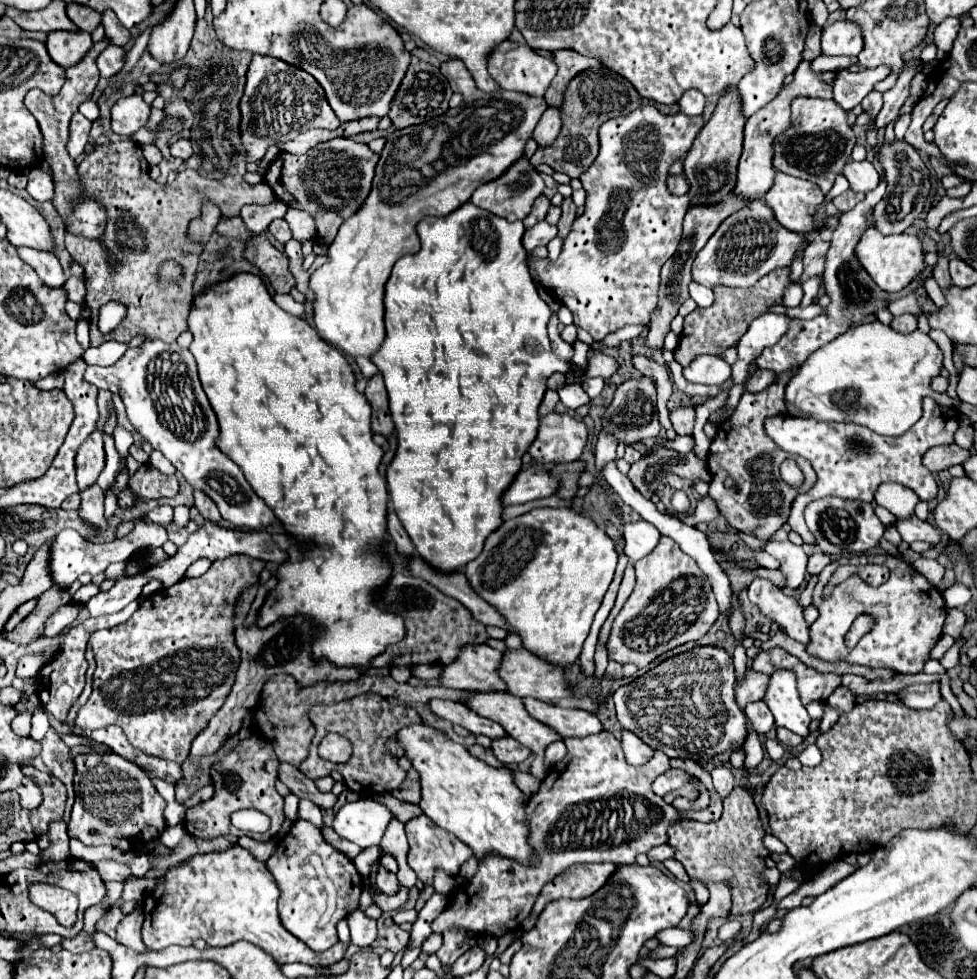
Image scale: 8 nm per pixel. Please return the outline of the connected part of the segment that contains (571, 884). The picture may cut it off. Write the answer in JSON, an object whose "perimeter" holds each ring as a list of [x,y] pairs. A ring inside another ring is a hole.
{"perimeter":[[[602,862],[602,864],[582,866],[582,868],[574,870],[574,874],[570,874],[570,872],[558,874],[552,882],[548,882],[542,888],[542,892],[534,904],[532,916],[538,916],[540,910],[552,900],[592,896],[596,890],[600,890],[600,886],[606,884],[606,880],[610,878],[610,874],[614,874],[614,870],[618,870],[618,864]]]}

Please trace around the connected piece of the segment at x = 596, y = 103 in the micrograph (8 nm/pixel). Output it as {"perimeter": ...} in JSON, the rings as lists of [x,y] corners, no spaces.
{"perimeter":[[[604,66],[584,70],[576,78],[572,78],[572,82],[568,84],[564,104],[560,108],[564,126],[562,126],[562,132],[560,132],[558,140],[548,148],[538,148],[530,162],[534,166],[548,164],[556,172],[564,172],[570,178],[580,178],[580,174],[584,170],[588,170],[592,166],[592,162],[596,160],[596,156],[598,156],[598,150],[600,150],[600,146],[598,146],[598,128],[602,126],[602,122],[606,122],[610,118],[626,116],[626,114],[630,114],[636,108],[646,106],[646,104],[654,104],[664,114],[678,114],[680,112],[678,104],[662,106],[662,104],[656,104],[656,102],[650,102],[650,100],[642,98],[626,78],[610,72]]]}

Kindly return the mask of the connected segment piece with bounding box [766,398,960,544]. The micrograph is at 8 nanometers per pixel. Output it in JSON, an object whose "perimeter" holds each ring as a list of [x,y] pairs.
{"perimeter":[[[934,398],[924,400],[922,418],[902,436],[878,436],[876,432],[858,426],[858,424],[840,424],[840,422],[814,422],[812,418],[792,418],[792,416],[772,416],[766,418],[766,434],[786,452],[800,454],[810,460],[812,468],[818,474],[818,482],[808,494],[800,494],[794,500],[788,524],[794,532],[798,532],[804,544],[816,544],[814,534],[810,534],[804,522],[804,508],[814,498],[824,496],[840,496],[850,500],[874,502],[874,492],[882,482],[898,482],[912,488],[920,500],[928,502],[936,498],[938,484],[934,476],[924,468],[922,456],[928,448],[938,444],[954,444],[954,432],[958,430],[958,416],[942,410],[942,406]]]}

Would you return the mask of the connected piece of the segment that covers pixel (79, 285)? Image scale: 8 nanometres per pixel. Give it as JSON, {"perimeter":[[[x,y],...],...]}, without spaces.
{"perimeter":[[[68,278],[68,282],[62,286],[68,292],[68,298],[82,304],[84,296],[86,296],[86,286],[84,286],[84,278]]]}

